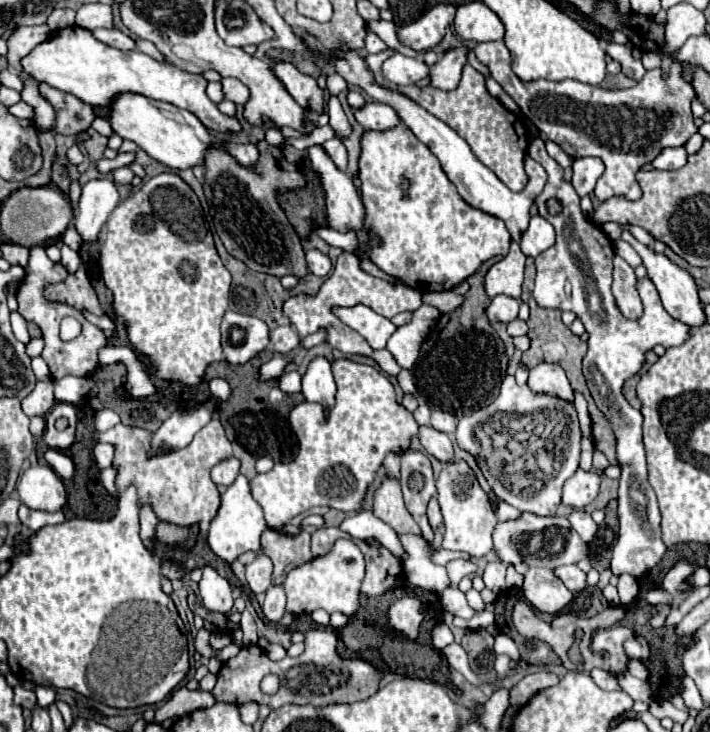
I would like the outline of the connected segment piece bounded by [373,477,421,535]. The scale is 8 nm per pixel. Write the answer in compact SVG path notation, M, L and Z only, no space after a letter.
M385 479L381 487L375 491L375 501L373 501L373 513L387 525L391 525L399 535L405 533L415 533L421 535L421 529L405 509L403 497L401 497L401 487L395 479Z

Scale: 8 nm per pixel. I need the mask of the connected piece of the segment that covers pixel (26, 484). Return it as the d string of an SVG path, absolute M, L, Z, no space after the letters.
M29 467L21 475L17 491L29 509L61 511L65 505L65 487L51 467Z

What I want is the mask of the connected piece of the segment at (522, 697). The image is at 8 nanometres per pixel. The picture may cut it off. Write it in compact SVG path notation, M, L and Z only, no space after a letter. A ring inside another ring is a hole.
M539 671L539 673L529 673L525 675L511 691L509 691L509 709L507 715L513 715L517 707L525 705L541 687L557 685L559 677L549 671Z

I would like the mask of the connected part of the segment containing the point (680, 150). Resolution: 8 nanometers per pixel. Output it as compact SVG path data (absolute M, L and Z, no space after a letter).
M667 147L661 149L659 155L651 161L651 167L655 169L677 169L687 163L687 151L685 147Z

